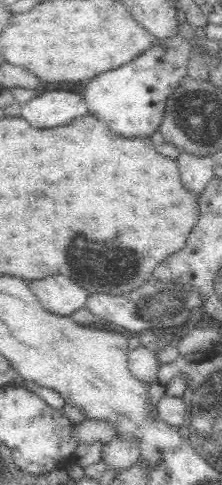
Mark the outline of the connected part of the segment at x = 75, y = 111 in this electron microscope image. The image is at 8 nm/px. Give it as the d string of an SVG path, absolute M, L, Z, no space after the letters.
M52 87L41 90L37 97L26 105L16 108L16 112L32 127L56 127L68 124L74 119L89 115L88 107L81 95L70 91L54 90Z

